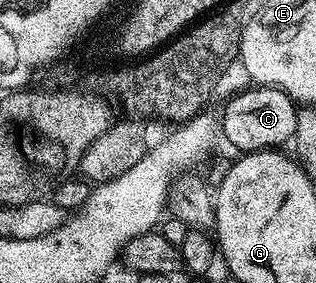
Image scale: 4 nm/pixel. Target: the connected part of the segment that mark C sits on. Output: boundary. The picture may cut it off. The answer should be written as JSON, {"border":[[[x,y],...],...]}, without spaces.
{"border":[[[255,85],[253,88],[235,94],[225,103],[226,111],[222,114],[220,134],[227,138],[238,152],[253,152],[256,150],[272,150],[293,139],[296,132],[296,120],[299,107],[293,98],[289,98],[283,90],[274,86]]]}

